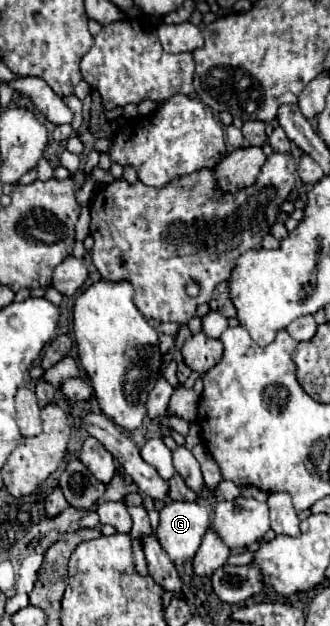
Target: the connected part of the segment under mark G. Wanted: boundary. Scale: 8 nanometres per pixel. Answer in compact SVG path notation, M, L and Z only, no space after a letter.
M170 502L160 510L160 524L154 532L176 566L192 560L204 532L210 528L208 510L198 502Z

